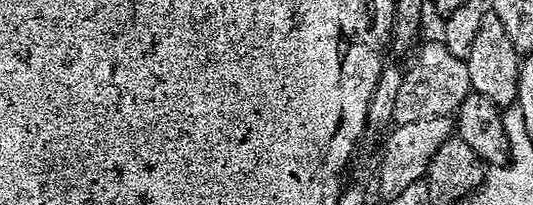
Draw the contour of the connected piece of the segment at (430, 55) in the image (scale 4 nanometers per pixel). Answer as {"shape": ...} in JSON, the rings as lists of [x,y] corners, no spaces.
{"shape":[[[443,40],[426,41],[419,46],[420,54],[417,55],[412,67],[407,68],[402,88],[398,90],[392,116],[396,125],[415,123],[417,119],[455,114],[460,108],[462,99],[466,99],[466,95],[472,92],[467,60],[454,55],[454,51],[444,46]]]}

